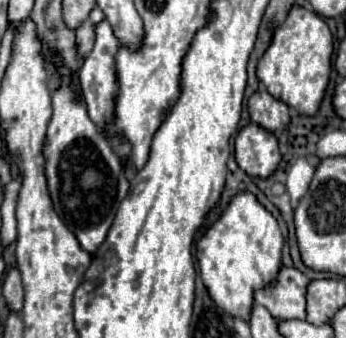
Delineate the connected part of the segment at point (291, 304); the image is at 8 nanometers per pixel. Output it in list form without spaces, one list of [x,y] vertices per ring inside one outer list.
[[[282,266],[272,284],[254,292],[256,304],[264,306],[276,320],[306,318],[304,290],[310,280],[296,268]]]

